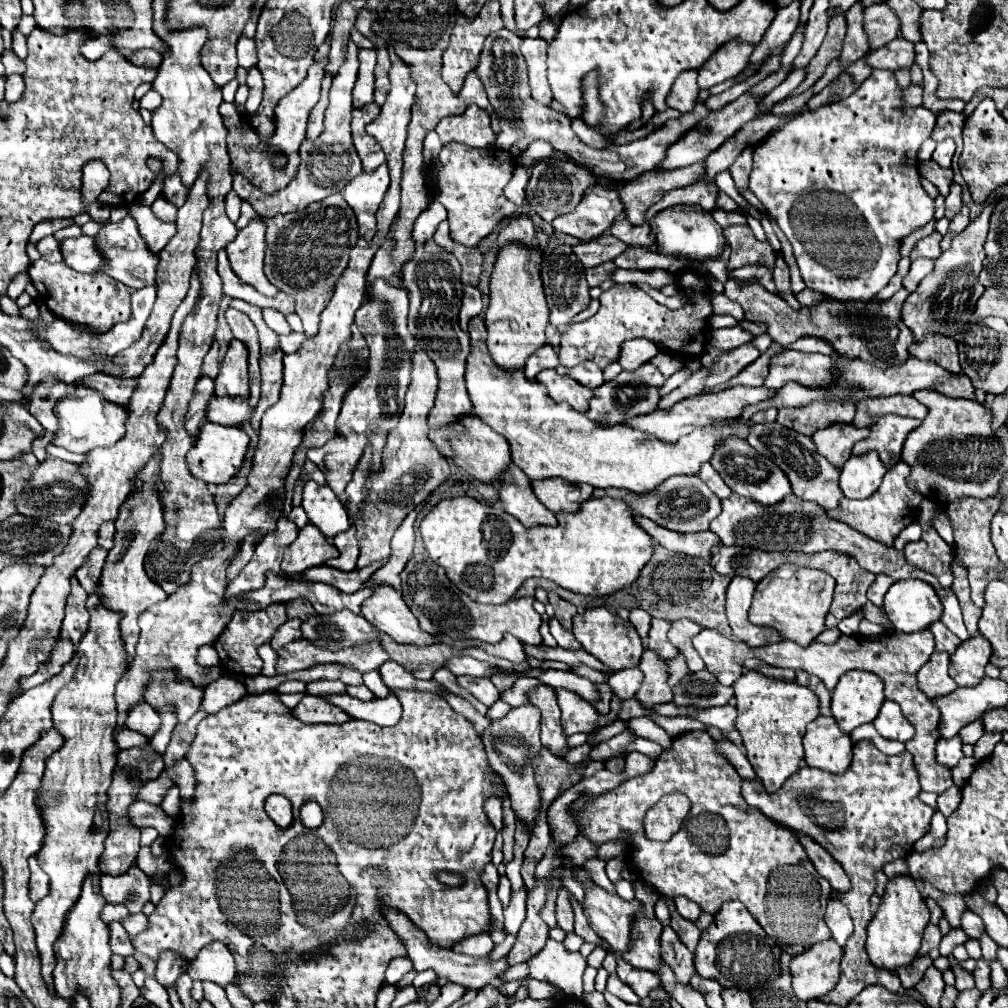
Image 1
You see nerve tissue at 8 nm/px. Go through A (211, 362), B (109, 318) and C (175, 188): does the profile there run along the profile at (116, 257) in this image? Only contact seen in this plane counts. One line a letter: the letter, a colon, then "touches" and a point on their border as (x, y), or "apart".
A: apart
B: touches (117, 279)
C: apart

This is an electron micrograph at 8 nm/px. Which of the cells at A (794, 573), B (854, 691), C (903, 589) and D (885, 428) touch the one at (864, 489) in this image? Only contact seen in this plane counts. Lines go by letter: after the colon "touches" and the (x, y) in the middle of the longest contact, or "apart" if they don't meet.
A: apart
B: apart
C: apart
D: touches (878, 456)

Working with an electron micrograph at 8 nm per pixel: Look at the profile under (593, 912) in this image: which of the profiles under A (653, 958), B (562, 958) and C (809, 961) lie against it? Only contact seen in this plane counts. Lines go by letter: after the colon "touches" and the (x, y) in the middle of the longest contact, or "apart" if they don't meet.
A: touches (633, 923)
B: apart
C: apart

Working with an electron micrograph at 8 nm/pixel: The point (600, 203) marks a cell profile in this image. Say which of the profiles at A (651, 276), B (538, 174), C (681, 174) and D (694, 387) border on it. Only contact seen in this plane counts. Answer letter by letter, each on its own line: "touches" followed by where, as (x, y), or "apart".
A: apart
B: touches (576, 205)
C: touches (620, 200)
D: apart

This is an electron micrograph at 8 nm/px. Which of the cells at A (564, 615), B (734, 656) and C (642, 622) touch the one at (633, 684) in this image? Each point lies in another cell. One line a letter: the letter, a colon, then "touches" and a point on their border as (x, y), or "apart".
A: apart
B: apart
C: apart

